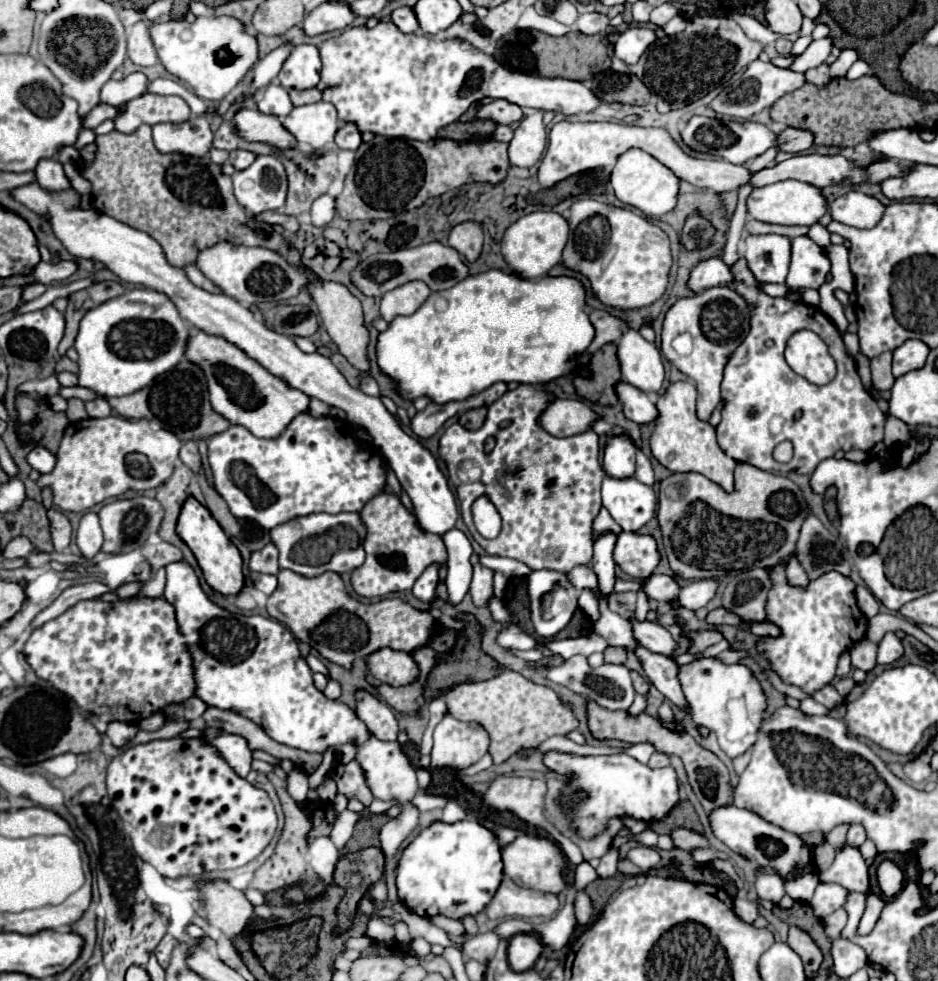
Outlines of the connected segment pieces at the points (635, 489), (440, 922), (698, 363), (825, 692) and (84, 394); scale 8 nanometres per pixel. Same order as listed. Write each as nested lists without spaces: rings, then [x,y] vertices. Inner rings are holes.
[[[605,476],[601,496],[603,506],[625,532],[639,532],[655,516],[657,496],[653,488],[635,478],[615,480]]]
[[[433,916],[431,922],[435,926],[439,926],[441,930],[445,930],[453,938],[461,938],[465,934],[465,928],[463,928],[461,920],[453,920],[453,918],[447,918],[447,916]]]
[[[713,286],[707,288],[691,298],[681,298],[677,300],[663,322],[663,334],[661,334],[661,350],[665,358],[681,370],[685,376],[695,380],[697,386],[697,416],[699,420],[709,420],[711,412],[717,408],[721,402],[721,380],[723,380],[723,370],[729,360],[729,354],[743,342],[743,338],[749,332],[749,310],[745,308],[745,300],[731,288],[727,286]],[[687,332],[693,340],[693,350],[687,356],[679,356],[671,342],[679,334]]]
[[[825,686],[825,688],[819,690],[817,694],[813,694],[813,698],[815,698],[817,702],[825,704],[827,708],[835,708],[835,706],[839,706],[839,704],[845,700],[841,694],[837,694],[837,690],[835,690],[833,686]]]
[[[75,386],[75,388],[60,388],[59,394],[63,394],[67,400],[78,398],[84,402],[94,400],[97,397],[95,392],[87,390],[87,388],[81,388],[81,386]]]

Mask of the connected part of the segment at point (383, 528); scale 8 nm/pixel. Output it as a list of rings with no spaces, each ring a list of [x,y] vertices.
[[[383,490],[379,496],[373,496],[363,506],[359,516],[367,528],[367,536],[363,538],[365,562],[351,572],[351,586],[359,596],[377,598],[391,592],[409,590],[421,572],[425,572],[431,564],[447,564],[447,552],[441,536],[419,528],[415,514],[409,512],[391,490]]]

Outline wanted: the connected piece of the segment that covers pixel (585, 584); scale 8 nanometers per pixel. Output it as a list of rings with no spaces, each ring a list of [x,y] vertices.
[[[577,566],[573,568],[569,574],[567,574],[569,582],[577,588],[577,590],[583,590],[583,588],[591,588],[595,590],[597,594],[597,576],[595,572],[589,568],[589,566]]]

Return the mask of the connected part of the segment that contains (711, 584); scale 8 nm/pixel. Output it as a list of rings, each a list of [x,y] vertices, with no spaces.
[[[697,580],[681,588],[679,592],[679,606],[687,610],[699,610],[703,608],[717,592],[717,582],[715,580]]]

